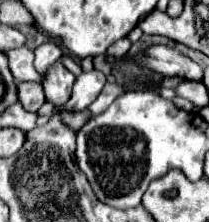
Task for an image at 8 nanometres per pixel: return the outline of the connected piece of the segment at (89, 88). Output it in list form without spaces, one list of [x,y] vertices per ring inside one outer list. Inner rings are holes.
[[[97,69],[89,71],[89,73],[81,73],[73,85],[73,95],[67,101],[65,109],[73,109],[73,111],[85,109],[91,101],[97,99],[97,93],[103,89],[105,81],[107,81],[105,75]]]

